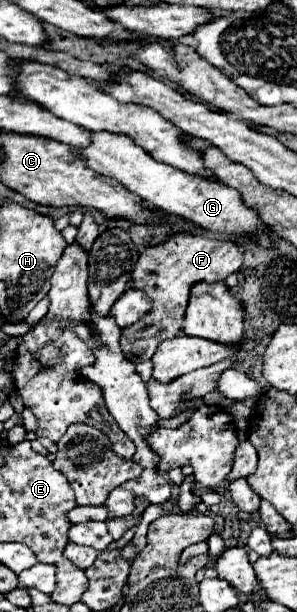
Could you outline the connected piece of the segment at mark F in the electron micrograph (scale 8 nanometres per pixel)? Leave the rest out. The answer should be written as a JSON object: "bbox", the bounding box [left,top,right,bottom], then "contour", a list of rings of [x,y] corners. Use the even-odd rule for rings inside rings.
{"bbox":[121,234,243,360],"contour":[[[175,234],[169,242],[159,246],[149,246],[141,252],[133,274],[131,274],[131,286],[141,288],[151,302],[151,310],[139,318],[129,328],[121,330],[121,350],[127,360],[151,360],[151,356],[157,350],[159,340],[173,338],[183,328],[183,314],[187,308],[191,286],[197,282],[219,282],[225,280],[229,274],[239,272],[243,262],[243,252],[233,242],[219,242],[219,240],[207,240],[203,236],[193,234]]]}

